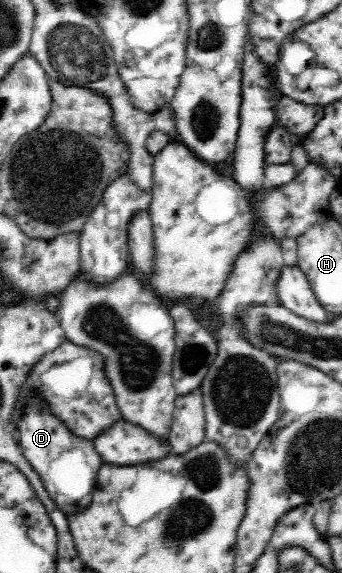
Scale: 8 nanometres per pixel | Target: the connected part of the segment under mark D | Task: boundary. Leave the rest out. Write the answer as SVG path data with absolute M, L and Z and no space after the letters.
M33 388L28 393L20 411L20 418L16 421L16 431L25 458L29 460L33 469L39 474L53 502L57 503L57 506L67 515L87 509L89 503L91 503L93 489L95 489L97 470L105 464L105 457L97 452L94 440L75 435L55 412L51 412L49 403L45 402L45 396L43 396L41 388Z

